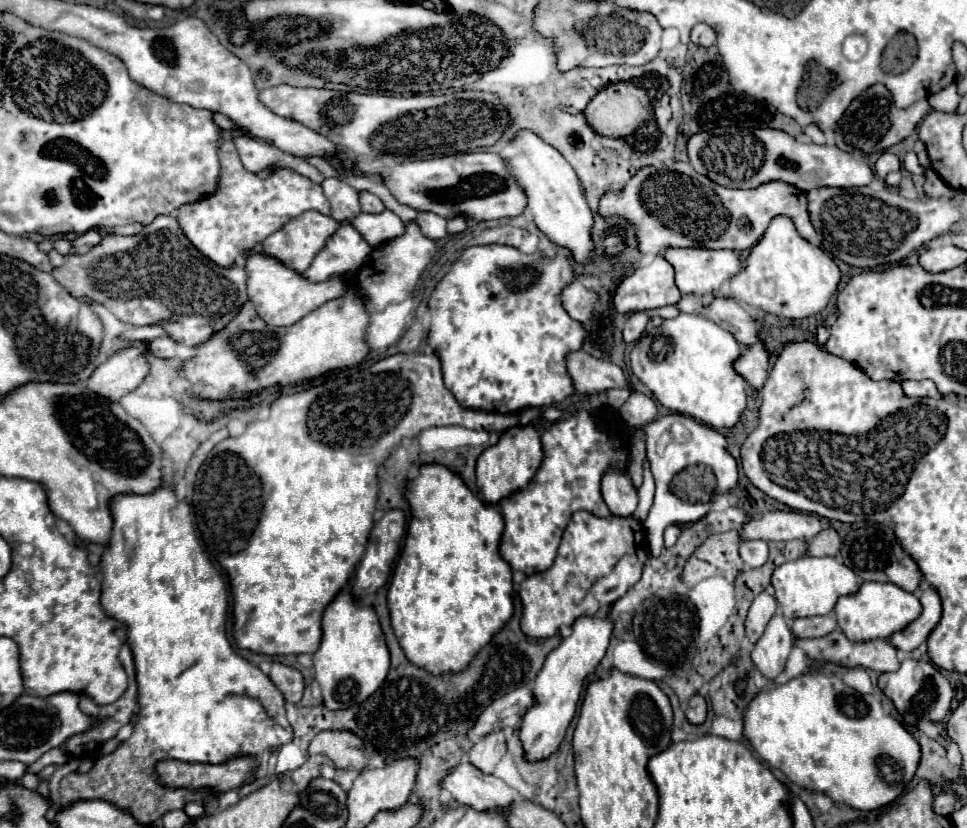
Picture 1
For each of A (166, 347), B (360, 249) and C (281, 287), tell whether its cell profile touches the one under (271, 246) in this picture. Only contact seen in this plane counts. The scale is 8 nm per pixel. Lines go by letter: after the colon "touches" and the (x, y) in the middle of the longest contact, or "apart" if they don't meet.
A: apart
B: touches (321, 249)
C: touches (281, 261)

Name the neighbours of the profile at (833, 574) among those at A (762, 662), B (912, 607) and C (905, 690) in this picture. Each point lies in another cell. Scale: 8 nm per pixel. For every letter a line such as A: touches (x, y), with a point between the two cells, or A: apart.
A: touches (783, 615)
B: touches (845, 595)
C: apart

